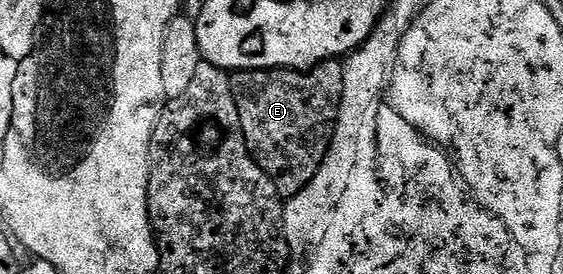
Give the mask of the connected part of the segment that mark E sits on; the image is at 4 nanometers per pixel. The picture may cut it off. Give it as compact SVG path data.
M325 59L306 69L233 71L230 76L247 152L273 181L280 196L301 193L331 148L345 81L343 63L339 59Z

